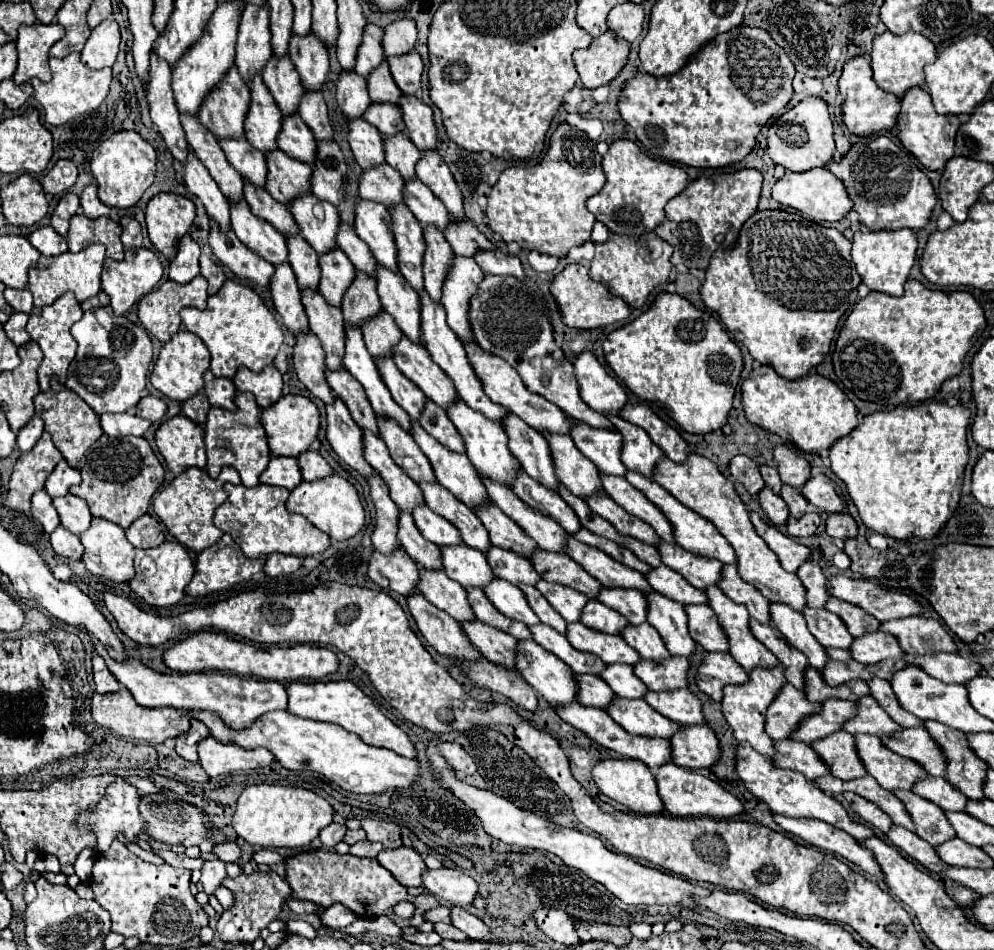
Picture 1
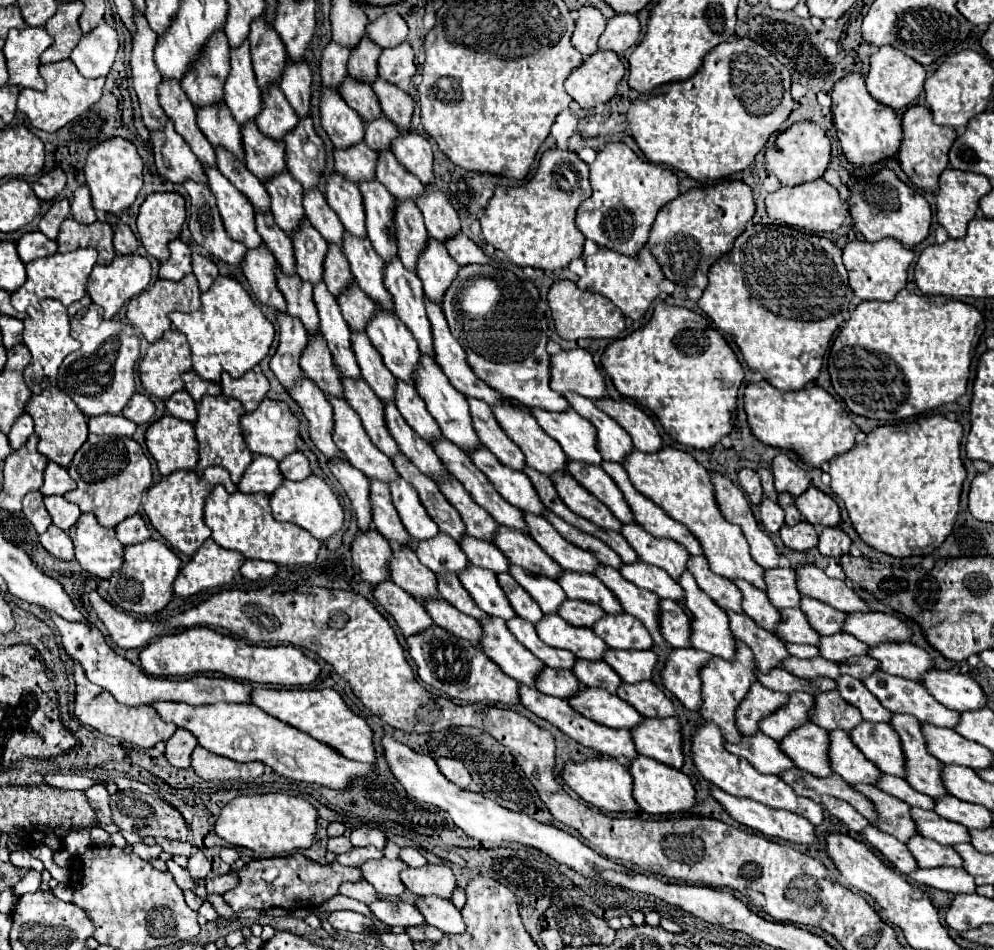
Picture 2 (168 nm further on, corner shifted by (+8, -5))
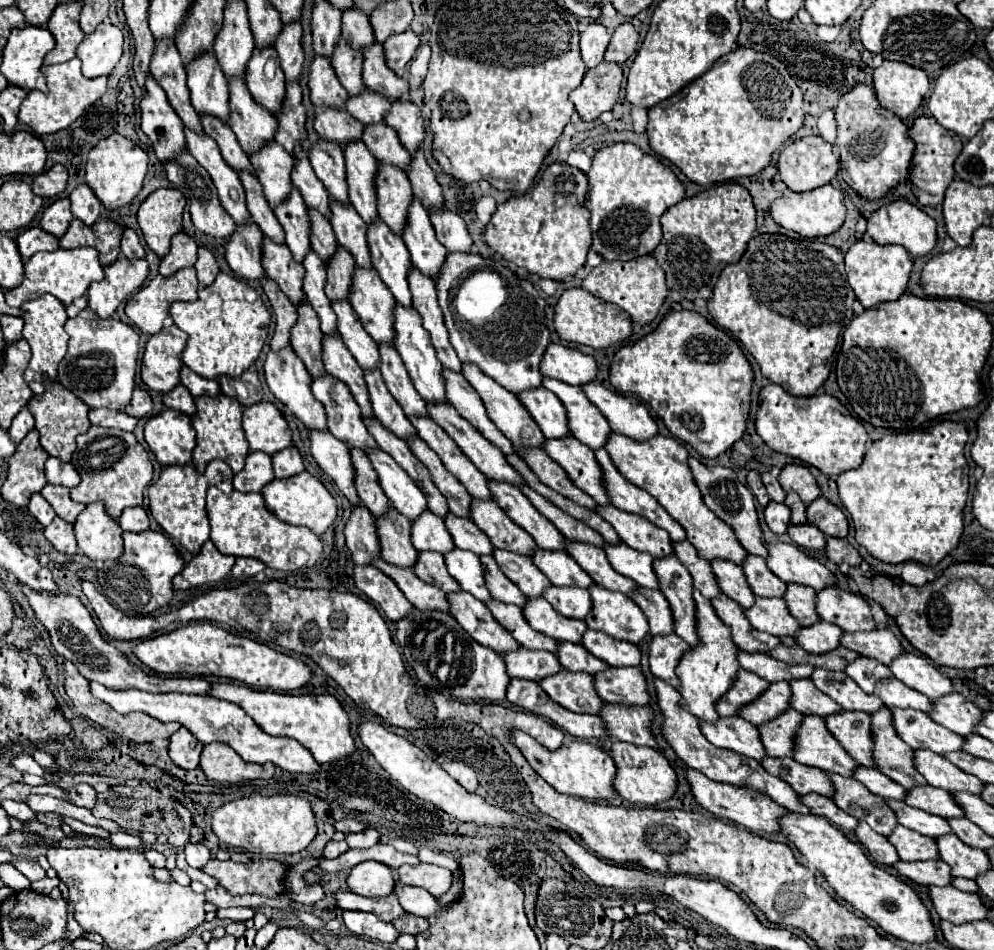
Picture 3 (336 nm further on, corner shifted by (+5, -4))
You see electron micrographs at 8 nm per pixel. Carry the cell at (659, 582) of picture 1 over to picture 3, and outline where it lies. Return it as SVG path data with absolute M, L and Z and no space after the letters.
M606 545L606 555L610 565L624 577L636 581L640 587L646 589L660 589L656 571L654 571L654 557L650 553L638 553L628 545Z

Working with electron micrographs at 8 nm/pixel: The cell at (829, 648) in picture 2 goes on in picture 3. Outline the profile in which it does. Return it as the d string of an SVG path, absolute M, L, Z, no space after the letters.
M820 621L818 625L812 627L802 627L802 633L798 633L798 637L794 637L798 641L798 645L802 649L806 649L808 653L828 653L838 649L842 643L842 629L838 629L838 625L830 625L826 621Z

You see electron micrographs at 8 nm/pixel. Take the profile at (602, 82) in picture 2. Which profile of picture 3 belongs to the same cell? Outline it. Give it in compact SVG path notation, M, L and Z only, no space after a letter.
M602 61L594 69L588 69L582 83L570 93L570 101L576 105L578 115L584 121L594 121L600 113L610 111L618 101L622 83L622 67L618 63Z

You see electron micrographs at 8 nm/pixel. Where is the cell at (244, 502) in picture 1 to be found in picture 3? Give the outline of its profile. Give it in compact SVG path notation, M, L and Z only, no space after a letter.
M208 487L206 511L212 525L210 541L220 553L236 557L254 557L266 567L280 571L298 571L302 567L312 567L322 555L322 541L310 533L306 527L296 527L276 519L264 505L262 493L222 493L218 487Z

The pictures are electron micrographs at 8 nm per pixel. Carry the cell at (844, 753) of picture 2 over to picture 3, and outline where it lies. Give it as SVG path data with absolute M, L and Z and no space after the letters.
M814 715L806 717L802 729L798 729L798 747L794 759L844 777L852 777L858 769L858 763L846 753L846 749L842 749L842 745L838 745L838 739L832 737L826 721Z

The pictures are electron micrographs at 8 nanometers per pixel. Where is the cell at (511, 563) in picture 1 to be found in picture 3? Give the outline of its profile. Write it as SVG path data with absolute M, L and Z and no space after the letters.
M448 513L446 527L458 549L468 549L476 555L492 555L494 553L494 545L490 543L486 533L482 533L470 519L460 519L460 517L454 517L452 513Z

